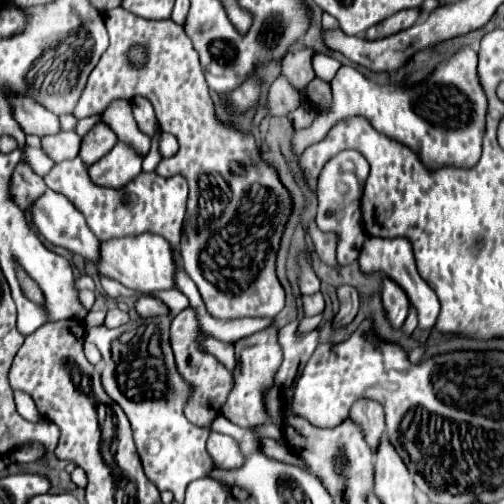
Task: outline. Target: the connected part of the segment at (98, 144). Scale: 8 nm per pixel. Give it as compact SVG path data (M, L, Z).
M100 122L82 138L80 158L90 166L98 162L102 156L106 156L116 142L118 142L118 136L114 134L114 130L108 124Z

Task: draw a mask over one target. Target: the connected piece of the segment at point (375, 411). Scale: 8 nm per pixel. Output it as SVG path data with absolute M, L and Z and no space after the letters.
M356 400L350 408L350 418L360 424L364 430L366 442L372 450L376 450L382 434L384 434L384 412L378 402L372 400Z

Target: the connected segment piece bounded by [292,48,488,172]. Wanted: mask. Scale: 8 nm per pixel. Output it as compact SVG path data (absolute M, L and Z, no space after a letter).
M464 48L452 58L440 62L426 82L410 90L392 84L378 86L366 80L356 68L340 66L332 80L332 104L316 114L312 126L294 132L294 152L300 154L306 146L324 140L328 130L340 120L350 116L362 116L372 124L374 130L416 152L430 172L442 166L472 168L482 154L482 136L488 110L486 92L478 80L476 64L478 54L470 48Z

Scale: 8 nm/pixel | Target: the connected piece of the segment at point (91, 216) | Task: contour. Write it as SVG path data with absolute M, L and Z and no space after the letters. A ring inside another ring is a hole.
M74 158L54 164L54 168L44 176L44 182L48 188L70 198L70 202L84 214L88 228L100 242L150 232L164 236L172 248L180 246L188 198L188 184L182 176L164 178L156 176L156 172L142 172L124 188L100 188L90 180L88 166L80 158Z

